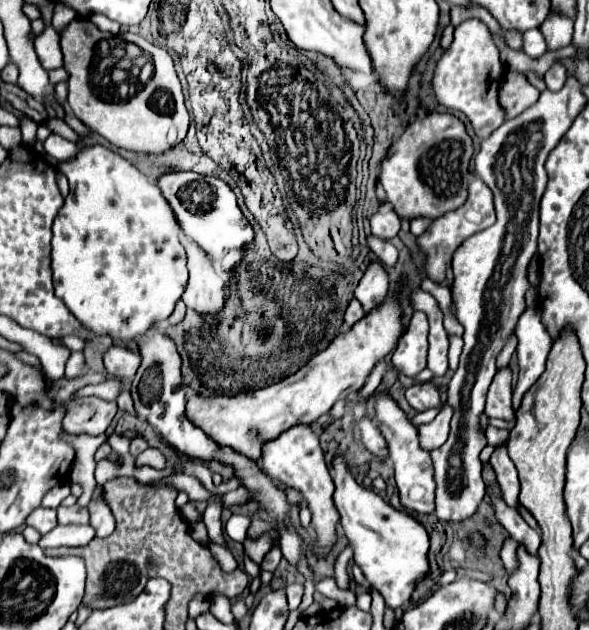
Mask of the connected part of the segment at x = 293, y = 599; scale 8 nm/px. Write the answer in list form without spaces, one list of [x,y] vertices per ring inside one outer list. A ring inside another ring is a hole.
[[[292,583],[286,587],[286,595],[288,595],[288,605],[290,611],[296,611],[300,601],[302,601],[302,593],[304,593],[304,585],[302,583]]]

